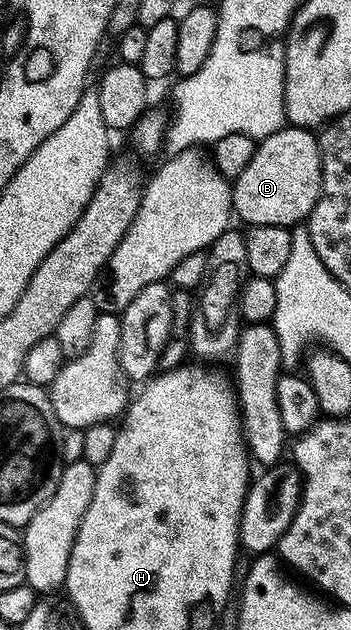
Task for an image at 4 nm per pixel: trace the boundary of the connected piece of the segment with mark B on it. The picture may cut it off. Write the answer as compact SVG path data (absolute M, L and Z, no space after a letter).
M292 126L283 127L275 134L266 136L264 140L258 143L255 154L251 158L251 163L243 169L243 174L239 174L237 180L232 181L231 187L233 190L233 211L236 219L246 220L246 225L252 226L258 224L259 226L279 226L280 228L292 229L294 226L308 221L309 215L313 213L315 202L321 196L321 145L318 137L308 128L295 128Z

